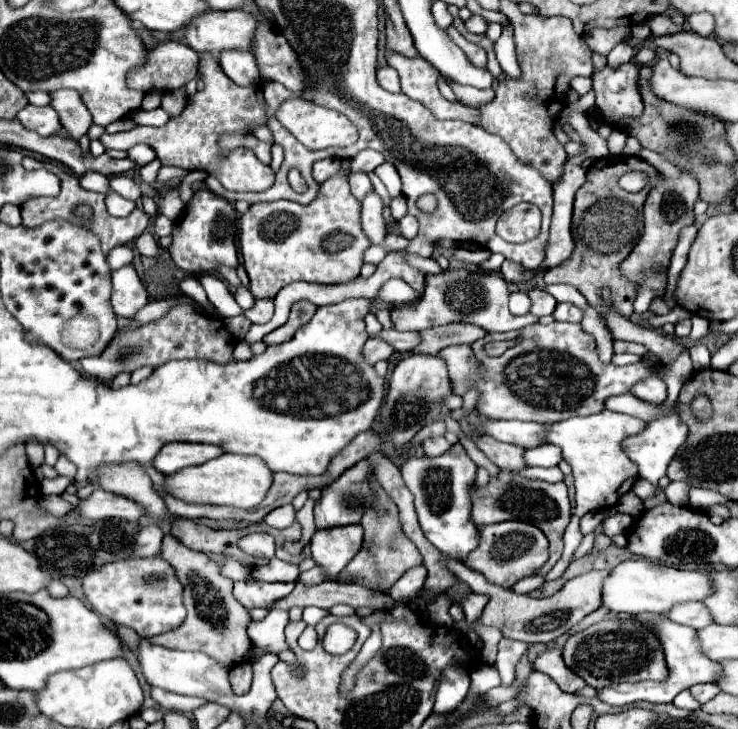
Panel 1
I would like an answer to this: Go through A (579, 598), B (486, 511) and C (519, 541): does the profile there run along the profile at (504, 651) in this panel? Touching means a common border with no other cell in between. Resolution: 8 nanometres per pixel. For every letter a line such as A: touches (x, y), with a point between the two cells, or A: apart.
A: touches (519, 640)
B: apart
C: apart

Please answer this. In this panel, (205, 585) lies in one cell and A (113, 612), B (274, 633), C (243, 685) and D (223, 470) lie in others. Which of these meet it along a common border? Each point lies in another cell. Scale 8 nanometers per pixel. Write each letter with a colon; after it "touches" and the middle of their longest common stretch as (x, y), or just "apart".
A: touches (182, 596)
B: touches (248, 634)
C: touches (238, 664)
D: apart

